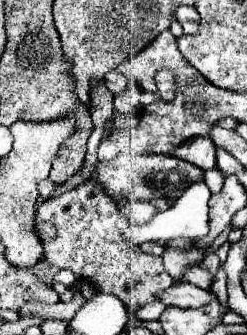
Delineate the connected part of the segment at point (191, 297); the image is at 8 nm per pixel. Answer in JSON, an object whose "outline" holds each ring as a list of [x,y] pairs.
{"outline":[[[174,284],[166,292],[160,292],[158,296],[162,302],[168,306],[178,306],[178,308],[202,308],[204,304],[212,302],[216,294],[212,290],[198,288],[194,284]]]}

